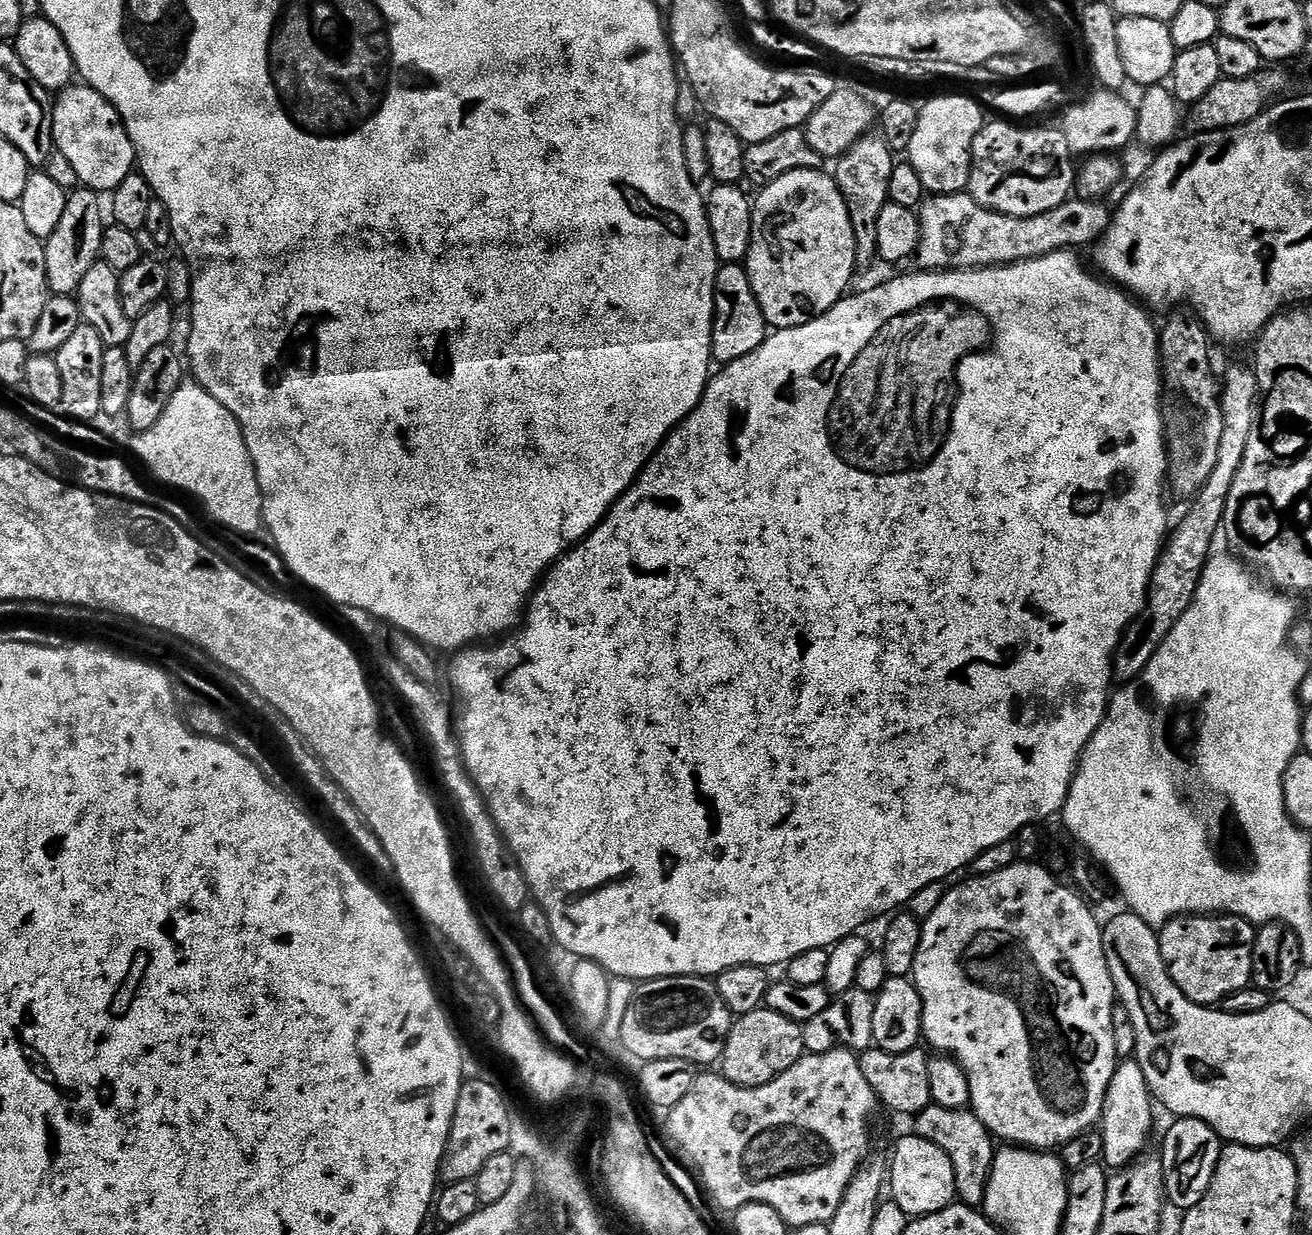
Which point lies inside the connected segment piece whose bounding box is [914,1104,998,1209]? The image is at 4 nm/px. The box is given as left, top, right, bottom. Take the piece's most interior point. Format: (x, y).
(960, 1135)

